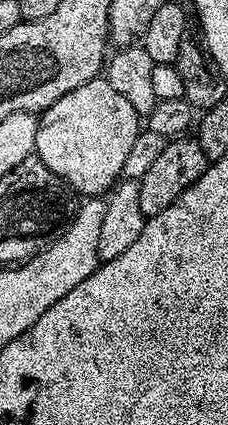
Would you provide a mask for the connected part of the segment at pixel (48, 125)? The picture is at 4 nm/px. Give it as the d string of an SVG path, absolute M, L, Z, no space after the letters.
M105 77L64 93L60 101L41 112L36 129L35 152L44 165L82 197L98 197L122 179L124 160L140 130L140 116L132 104Z

